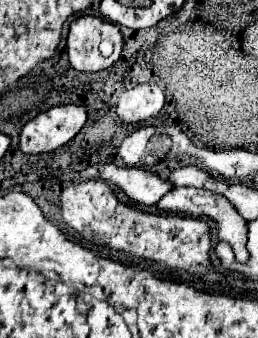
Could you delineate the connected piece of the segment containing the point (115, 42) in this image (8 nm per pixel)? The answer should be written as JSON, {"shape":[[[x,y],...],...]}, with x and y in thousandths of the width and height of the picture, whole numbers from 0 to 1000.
{"shape":[[[302,47],[271,71],[256,148],[279,201],[310,213],[380,213],[465,178],[481,107],[434,65],[372,47]]]}

